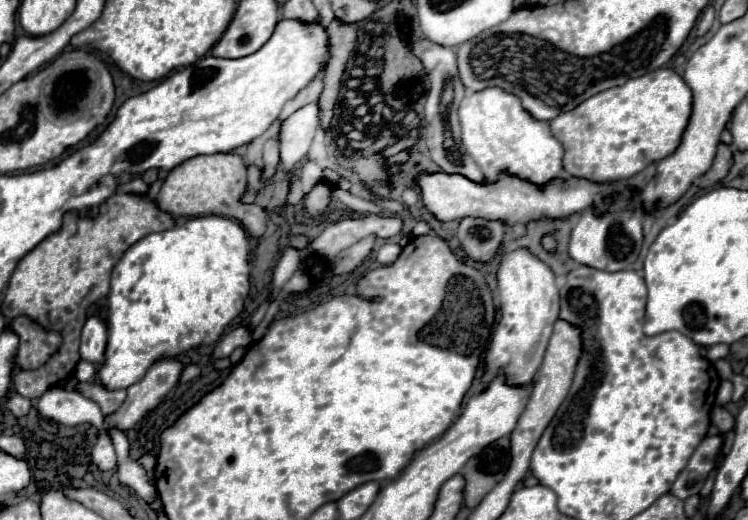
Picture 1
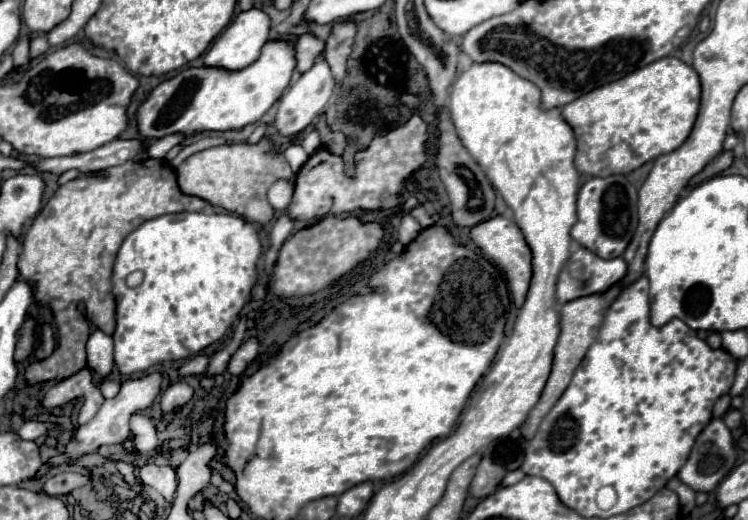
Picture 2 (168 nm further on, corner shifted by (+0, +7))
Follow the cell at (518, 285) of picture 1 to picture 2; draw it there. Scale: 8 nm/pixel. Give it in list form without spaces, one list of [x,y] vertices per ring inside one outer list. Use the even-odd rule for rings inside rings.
[[[496,215],[488,221],[482,221],[470,229],[470,239],[480,247],[482,255],[490,261],[494,261],[508,277],[508,285],[514,297],[516,307],[524,303],[524,293],[528,291],[528,281],[532,277],[532,253],[528,253],[528,245],[524,241],[524,235],[520,233],[518,225],[510,215]]]

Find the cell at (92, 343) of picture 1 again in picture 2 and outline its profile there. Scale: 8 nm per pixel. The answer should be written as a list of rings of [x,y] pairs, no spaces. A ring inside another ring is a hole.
[[[96,329],[92,333],[92,337],[88,339],[86,349],[88,349],[88,367],[96,375],[106,377],[114,367],[114,343],[112,343],[112,337]]]

